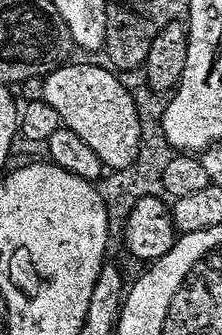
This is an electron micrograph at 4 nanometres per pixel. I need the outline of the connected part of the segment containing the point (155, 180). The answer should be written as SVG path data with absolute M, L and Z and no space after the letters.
M140 83L135 86L136 110L140 115L140 150L136 161L128 169L118 169L109 172L102 181L104 202L108 208L108 220L113 226L123 226L130 215L134 203L143 197L155 197L161 192L162 171L166 163L174 156L173 150L166 144L161 131L160 120L164 117L165 98L159 92L150 90L148 85Z

